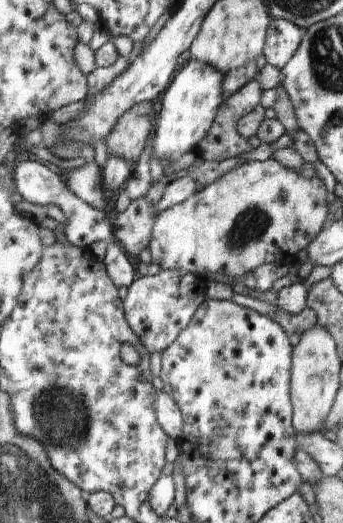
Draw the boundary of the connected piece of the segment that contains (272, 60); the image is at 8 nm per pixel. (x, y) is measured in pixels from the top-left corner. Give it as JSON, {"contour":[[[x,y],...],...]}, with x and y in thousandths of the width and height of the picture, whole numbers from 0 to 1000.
{"contour":[[[793,36],[773,69],[767,105],[778,120],[825,132],[863,103],[889,57],[828,36]]]}

